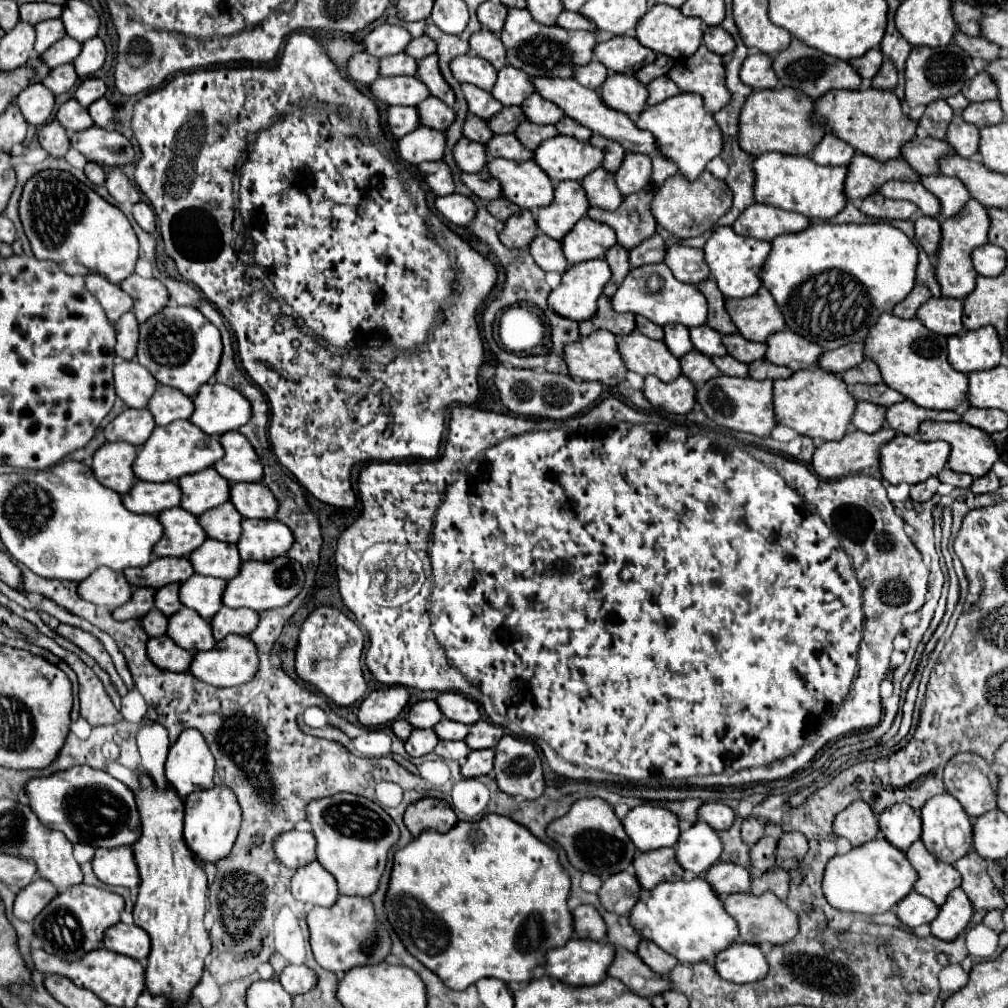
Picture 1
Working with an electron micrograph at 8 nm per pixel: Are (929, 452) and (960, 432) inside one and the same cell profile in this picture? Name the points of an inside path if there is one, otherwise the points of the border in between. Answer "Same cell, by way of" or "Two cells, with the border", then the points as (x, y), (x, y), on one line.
Two cells, with the border (917, 437), (925, 443), (938, 440), (948, 443), (950, 445), (950, 453), (947, 466)

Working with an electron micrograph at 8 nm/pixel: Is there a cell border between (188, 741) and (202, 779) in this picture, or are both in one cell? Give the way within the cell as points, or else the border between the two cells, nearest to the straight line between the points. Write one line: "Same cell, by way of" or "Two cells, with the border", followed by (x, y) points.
Same cell, by way of (191, 762)

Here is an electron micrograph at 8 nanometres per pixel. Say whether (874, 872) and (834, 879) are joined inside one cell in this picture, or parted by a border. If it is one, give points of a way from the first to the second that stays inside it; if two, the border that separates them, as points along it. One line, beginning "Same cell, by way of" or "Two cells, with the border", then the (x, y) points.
Same cell, by way of (854, 884)

